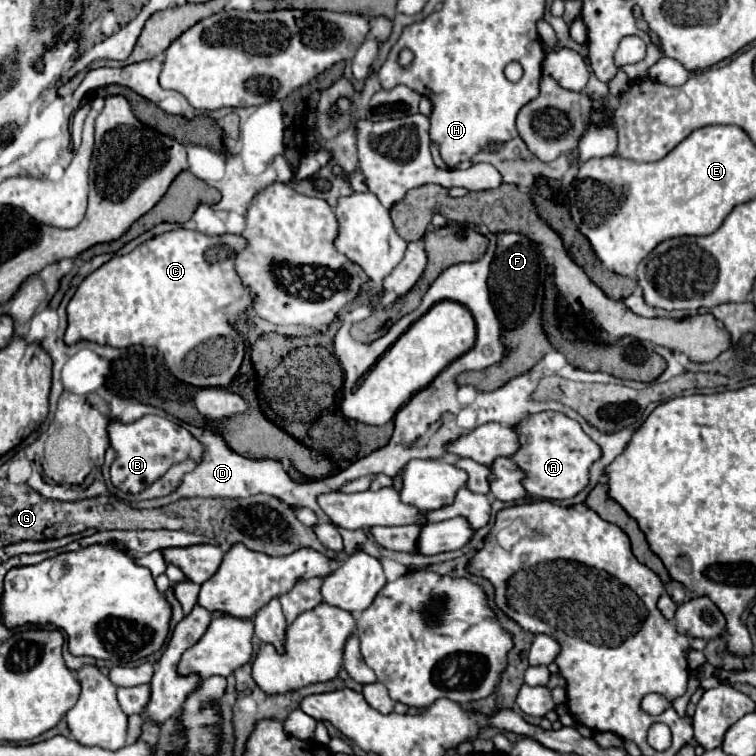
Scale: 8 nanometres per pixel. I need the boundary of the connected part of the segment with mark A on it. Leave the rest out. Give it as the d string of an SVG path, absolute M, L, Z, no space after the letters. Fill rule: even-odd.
M545 411L531 415L517 427L521 449L513 455L513 461L527 473L525 489L531 497L539 499L571 499L589 485L589 469L601 457L599 445L583 433L575 419L563 413Z

